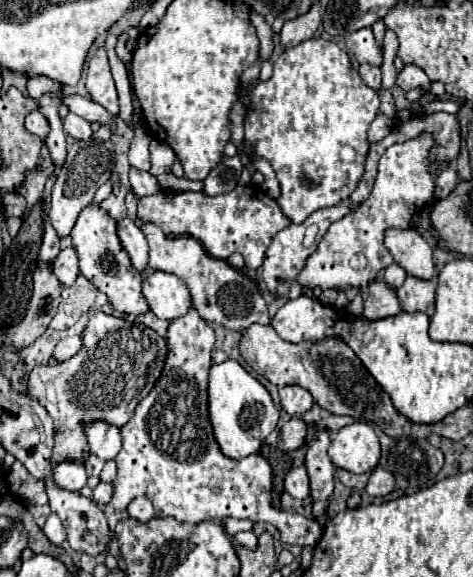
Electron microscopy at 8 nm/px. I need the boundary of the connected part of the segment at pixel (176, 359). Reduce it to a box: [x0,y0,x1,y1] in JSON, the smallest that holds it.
[110,307,322,545]

